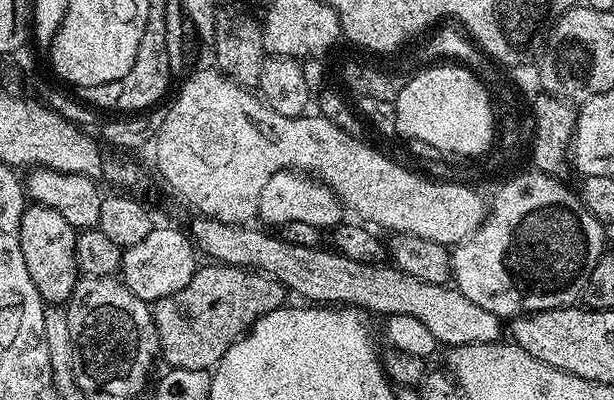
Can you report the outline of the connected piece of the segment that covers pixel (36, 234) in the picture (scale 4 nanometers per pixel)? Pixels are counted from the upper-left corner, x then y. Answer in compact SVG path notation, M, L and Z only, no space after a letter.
M25 206L20 222L22 257L26 257L26 269L30 269L30 281L38 289L41 299L48 305L64 305L72 295L78 278L76 265L77 228L49 207Z

